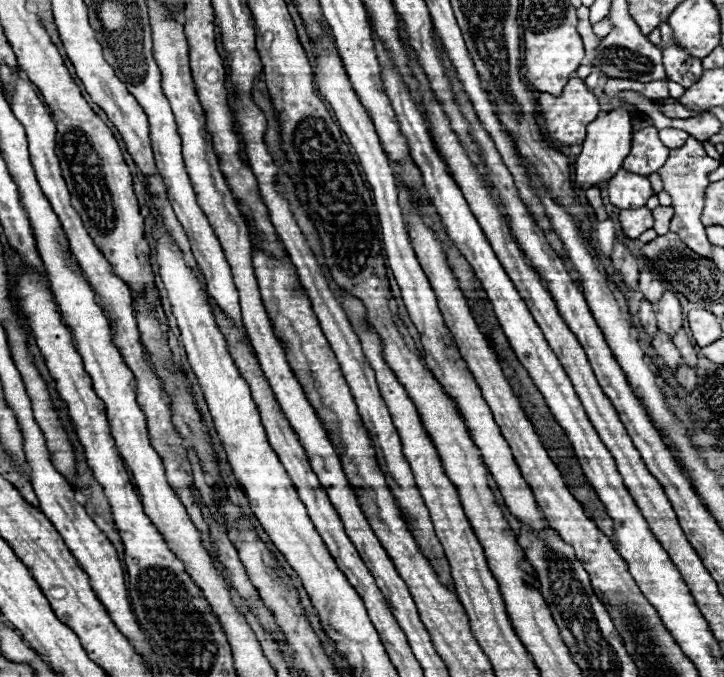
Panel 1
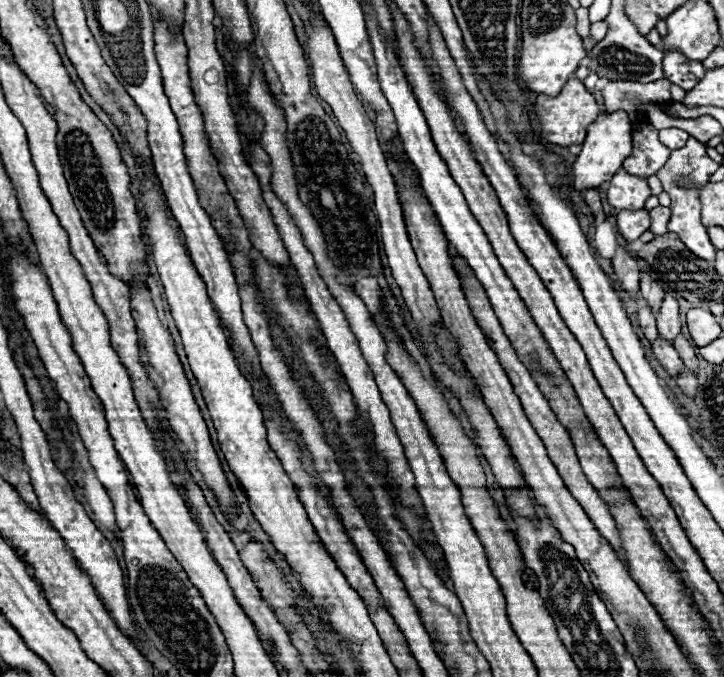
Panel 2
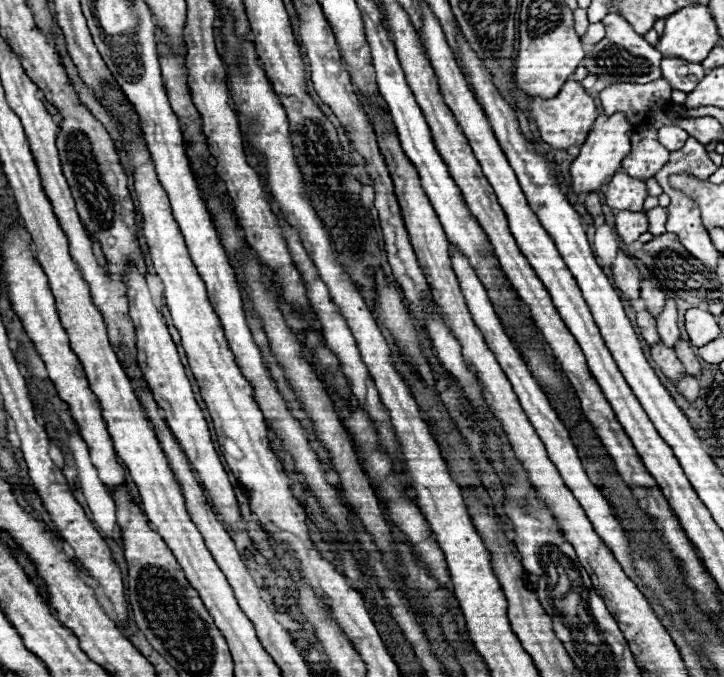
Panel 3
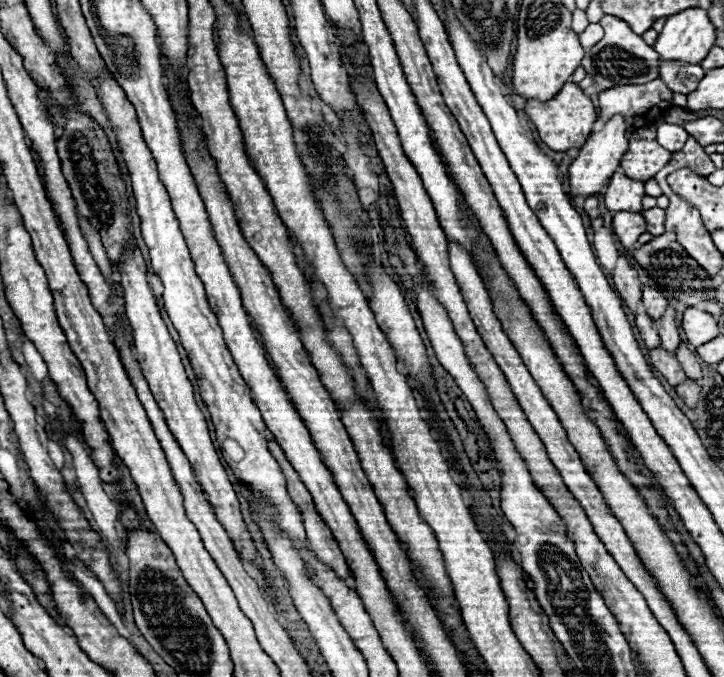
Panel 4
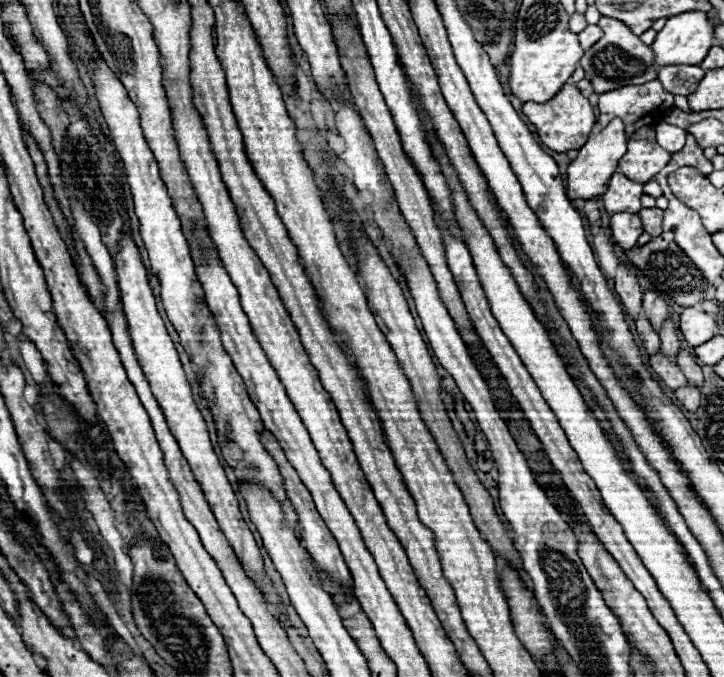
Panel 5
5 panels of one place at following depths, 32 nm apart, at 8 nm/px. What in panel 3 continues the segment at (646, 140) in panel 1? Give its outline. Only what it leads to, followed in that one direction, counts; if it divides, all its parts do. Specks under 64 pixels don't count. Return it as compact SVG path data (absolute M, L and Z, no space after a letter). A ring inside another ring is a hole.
M644 126L642 130L632 134L632 150L622 160L622 168L628 176L638 180L648 180L656 176L656 172L668 162L670 150L666 150L658 142L658 134L654 126Z

